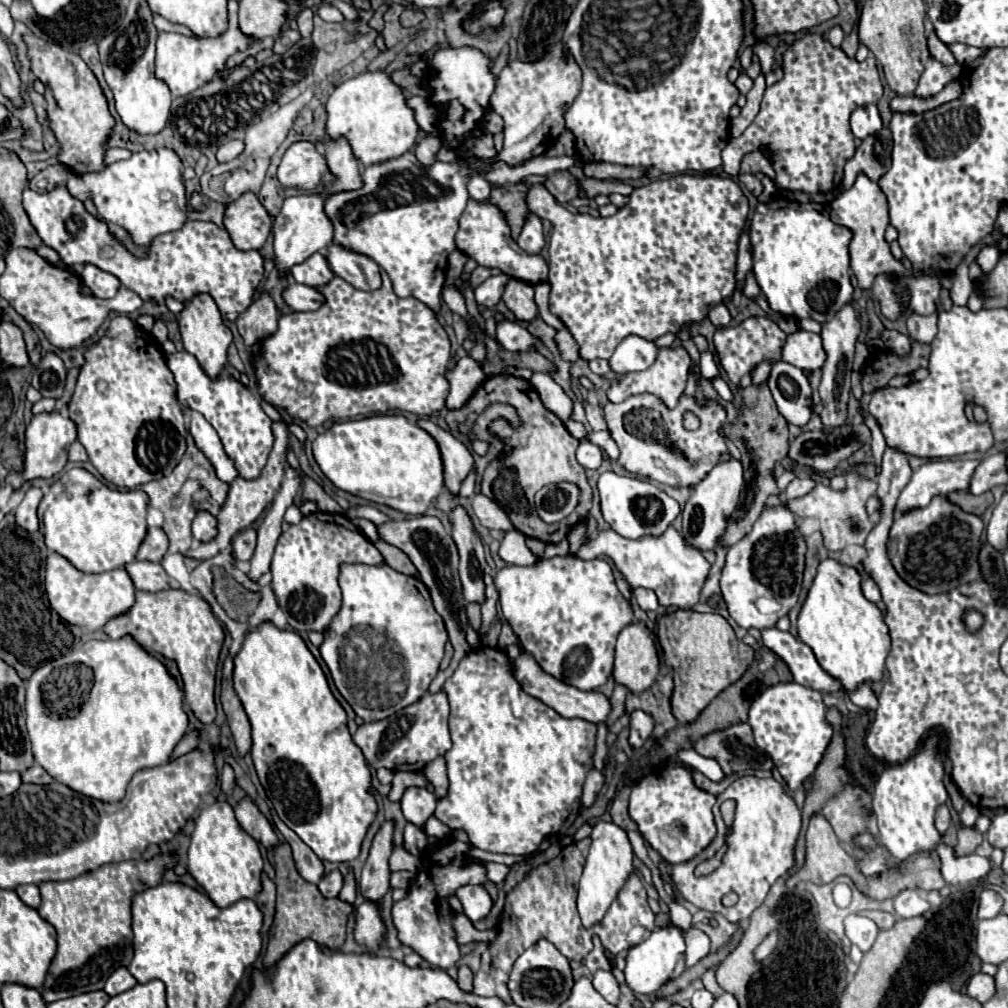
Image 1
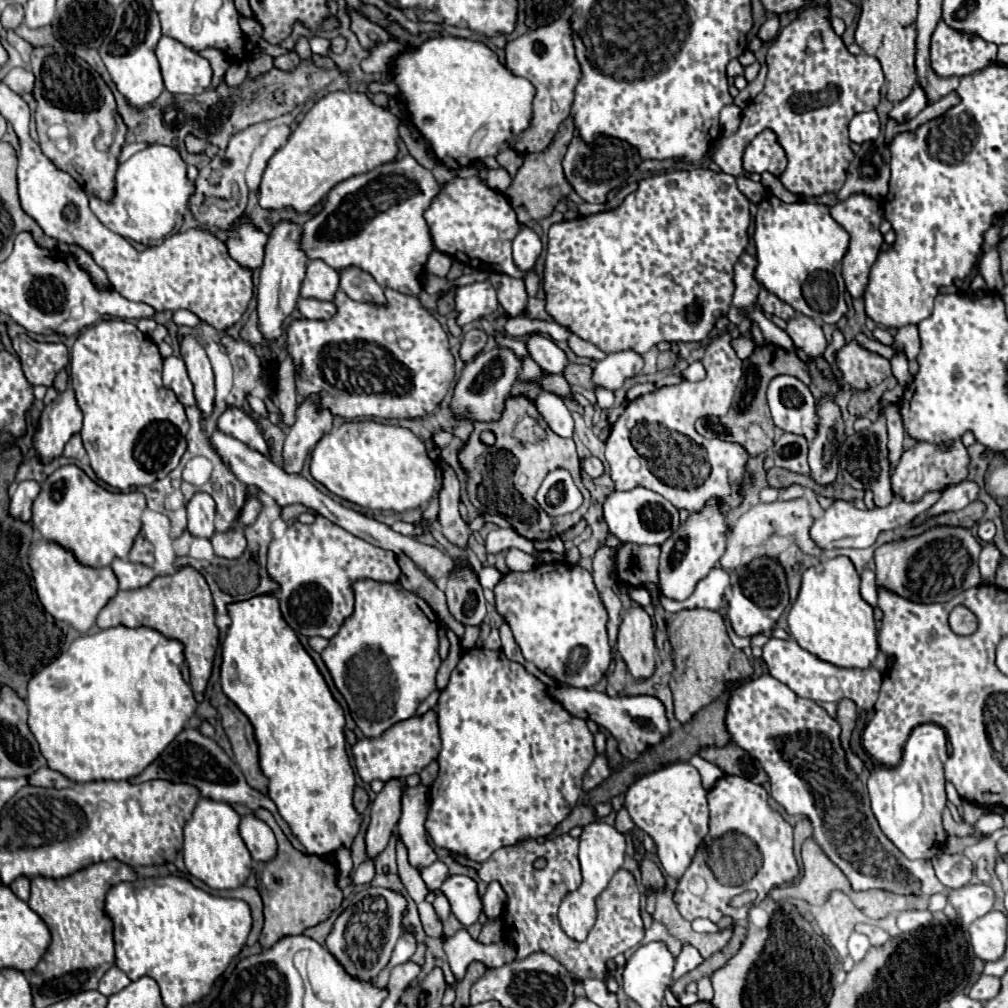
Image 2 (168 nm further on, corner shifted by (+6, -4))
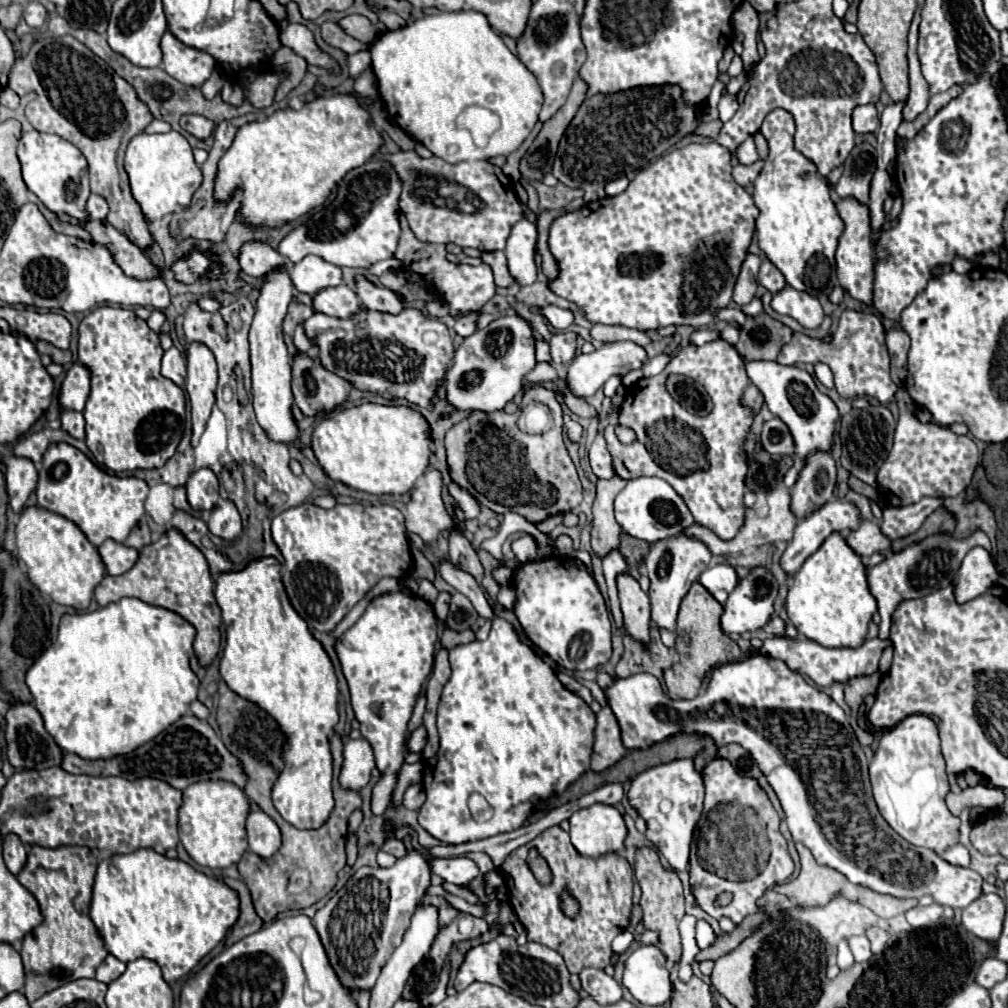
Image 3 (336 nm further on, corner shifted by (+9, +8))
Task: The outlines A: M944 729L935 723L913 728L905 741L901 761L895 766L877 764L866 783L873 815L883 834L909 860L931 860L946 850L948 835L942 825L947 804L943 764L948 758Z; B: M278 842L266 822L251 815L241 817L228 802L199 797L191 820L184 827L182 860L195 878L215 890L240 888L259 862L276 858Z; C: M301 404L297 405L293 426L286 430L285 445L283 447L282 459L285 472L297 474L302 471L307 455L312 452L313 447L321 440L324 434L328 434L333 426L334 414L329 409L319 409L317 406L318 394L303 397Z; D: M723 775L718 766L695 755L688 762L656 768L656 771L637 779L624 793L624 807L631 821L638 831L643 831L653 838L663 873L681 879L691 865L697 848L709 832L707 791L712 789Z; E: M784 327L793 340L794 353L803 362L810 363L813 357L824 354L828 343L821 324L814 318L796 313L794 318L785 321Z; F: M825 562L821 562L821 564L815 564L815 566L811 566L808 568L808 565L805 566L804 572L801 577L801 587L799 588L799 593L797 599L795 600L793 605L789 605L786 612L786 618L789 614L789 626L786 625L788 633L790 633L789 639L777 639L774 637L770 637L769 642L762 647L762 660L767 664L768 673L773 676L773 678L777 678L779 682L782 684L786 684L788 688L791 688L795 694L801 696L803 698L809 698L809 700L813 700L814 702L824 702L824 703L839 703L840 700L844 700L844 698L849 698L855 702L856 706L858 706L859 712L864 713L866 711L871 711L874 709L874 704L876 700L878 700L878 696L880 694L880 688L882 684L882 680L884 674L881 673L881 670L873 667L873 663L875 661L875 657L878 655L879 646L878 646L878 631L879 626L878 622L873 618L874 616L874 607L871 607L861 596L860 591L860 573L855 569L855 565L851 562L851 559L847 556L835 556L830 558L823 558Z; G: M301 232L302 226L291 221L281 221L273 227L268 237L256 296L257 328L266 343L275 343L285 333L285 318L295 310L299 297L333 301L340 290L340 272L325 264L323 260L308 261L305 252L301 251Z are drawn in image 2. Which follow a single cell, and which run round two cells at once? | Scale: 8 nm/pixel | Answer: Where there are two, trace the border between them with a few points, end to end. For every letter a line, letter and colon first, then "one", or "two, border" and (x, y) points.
A: one
B: two, border (242, 817), (239, 822), (238, 832), (251, 859), (255, 863)
C: one
D: two, border (687, 763), (690, 763), (697, 770), (701, 778), (701, 784), (707, 790)
E: one
F: two, border (790, 637), (821, 659), (830, 661), (840, 667), (861, 668), (872, 665)
G: two, border (308, 261), (299, 290), (300, 296)

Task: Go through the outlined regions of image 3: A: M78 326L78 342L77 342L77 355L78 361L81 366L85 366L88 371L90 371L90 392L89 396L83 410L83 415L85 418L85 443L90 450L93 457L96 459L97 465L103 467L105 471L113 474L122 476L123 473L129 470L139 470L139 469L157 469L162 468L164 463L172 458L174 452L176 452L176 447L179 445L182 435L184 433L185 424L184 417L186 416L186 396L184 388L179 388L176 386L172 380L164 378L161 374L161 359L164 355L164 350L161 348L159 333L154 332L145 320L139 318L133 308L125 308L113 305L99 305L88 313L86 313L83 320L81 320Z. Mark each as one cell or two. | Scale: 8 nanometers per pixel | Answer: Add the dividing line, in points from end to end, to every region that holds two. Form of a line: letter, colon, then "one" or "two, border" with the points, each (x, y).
A: one

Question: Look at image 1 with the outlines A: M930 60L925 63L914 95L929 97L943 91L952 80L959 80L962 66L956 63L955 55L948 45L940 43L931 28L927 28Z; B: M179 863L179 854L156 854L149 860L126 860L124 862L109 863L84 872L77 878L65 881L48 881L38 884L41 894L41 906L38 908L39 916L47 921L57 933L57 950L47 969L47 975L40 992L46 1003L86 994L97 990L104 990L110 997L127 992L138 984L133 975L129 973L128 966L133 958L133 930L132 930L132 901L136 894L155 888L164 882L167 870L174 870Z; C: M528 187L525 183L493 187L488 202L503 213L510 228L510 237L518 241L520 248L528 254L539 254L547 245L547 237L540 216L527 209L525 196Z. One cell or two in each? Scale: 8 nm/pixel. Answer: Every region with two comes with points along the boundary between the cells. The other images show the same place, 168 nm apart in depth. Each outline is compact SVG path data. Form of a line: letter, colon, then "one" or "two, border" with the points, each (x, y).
A: two, border (931, 57), (945, 64), (955, 63)
B: two, border (127, 967), (119, 967), (105, 981), (104, 989)
C: two, border (529, 212), (526, 214), (518, 233), (518, 240)

